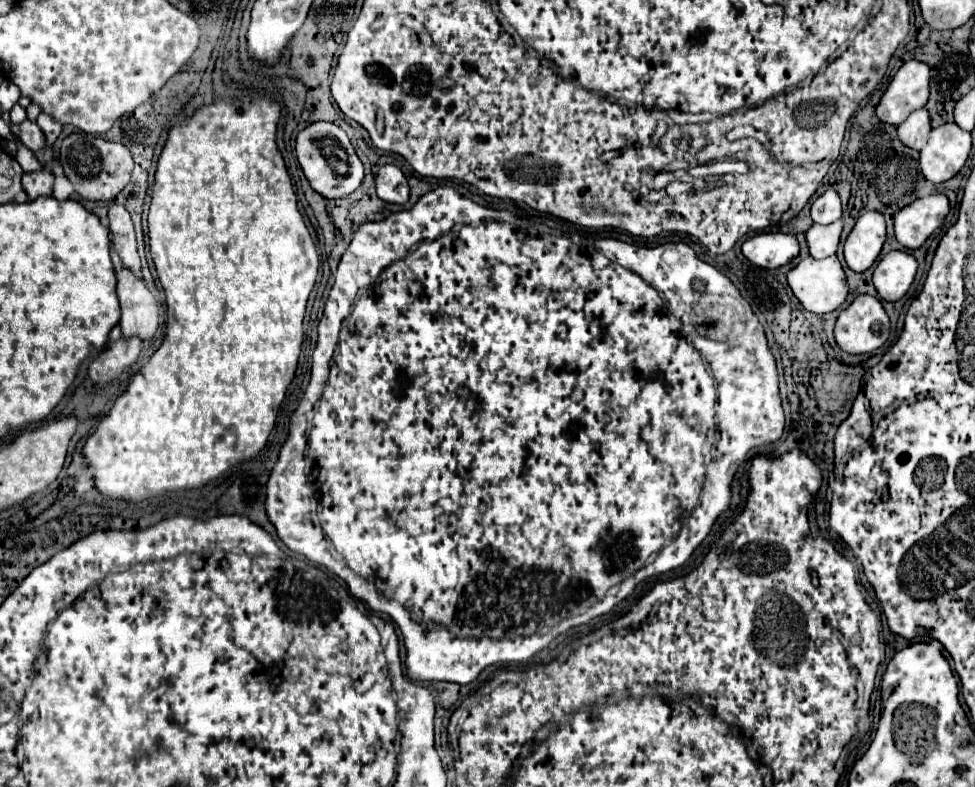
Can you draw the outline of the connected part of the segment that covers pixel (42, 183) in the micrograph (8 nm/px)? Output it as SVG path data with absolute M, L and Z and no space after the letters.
M36 171L36 173L24 173L22 175L22 187L28 195L28 201L34 201L42 195L52 195L54 189L54 175L52 171Z

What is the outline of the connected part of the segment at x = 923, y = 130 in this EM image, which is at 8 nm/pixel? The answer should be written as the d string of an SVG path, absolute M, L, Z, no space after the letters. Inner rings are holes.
M924 107L916 109L912 115L908 115L908 119L904 123L898 125L900 141L916 151L920 151L928 143L930 131L932 131L930 115L928 115L928 109L924 109Z

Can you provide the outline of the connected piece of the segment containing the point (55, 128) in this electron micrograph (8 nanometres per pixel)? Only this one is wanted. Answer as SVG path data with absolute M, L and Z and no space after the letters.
M40 113L38 119L36 119L36 123L42 127L44 135L48 137L48 143L54 143L56 137L60 135L60 131L62 131L62 125L60 125L58 121L54 121L54 119L52 119L50 115L46 115L46 113Z

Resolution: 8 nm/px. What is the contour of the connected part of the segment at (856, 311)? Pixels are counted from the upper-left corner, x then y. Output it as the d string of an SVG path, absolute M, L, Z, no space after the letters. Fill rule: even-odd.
M872 295L856 297L840 315L834 327L836 343L846 353L872 353L890 335L890 319Z

